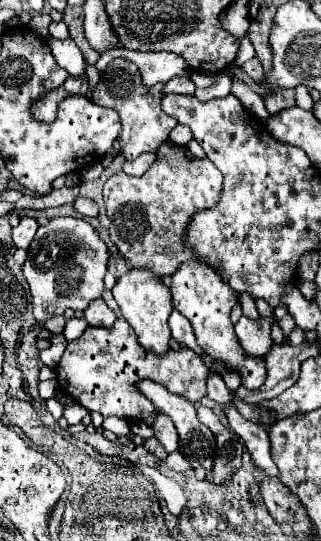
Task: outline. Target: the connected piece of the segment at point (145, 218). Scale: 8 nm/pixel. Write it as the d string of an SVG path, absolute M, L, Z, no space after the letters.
M163 142L161 148L157 150L157 160L153 166L139 178L133 178L125 172L115 172L103 188L103 198L107 204L107 218L109 218L109 234L111 242L117 246L117 250L123 254L123 258L133 266L133 268L149 268L155 274L161 276L171 276L175 270L187 262L197 258L197 254L185 246L185 232L187 224L193 218L193 214L213 208L219 202L221 196L221 184L223 176L221 172L213 166L209 158L197 158L193 156L187 148Z

